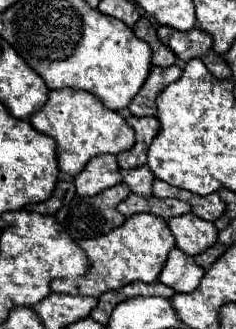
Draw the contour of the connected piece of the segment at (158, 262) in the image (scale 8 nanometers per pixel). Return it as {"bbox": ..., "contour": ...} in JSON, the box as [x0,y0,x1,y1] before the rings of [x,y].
{"bbox":[51,213,175,297],"contour":[[[139,213],[131,215],[125,221],[125,225],[113,229],[109,235],[79,241],[79,247],[87,251],[87,257],[91,259],[91,269],[87,271],[87,275],[77,279],[55,279],[51,283],[51,291],[67,295],[101,297],[103,293],[117,291],[133,281],[145,281],[145,283],[157,281],[169,251],[175,247],[175,237],[163,217],[151,213]]]}

